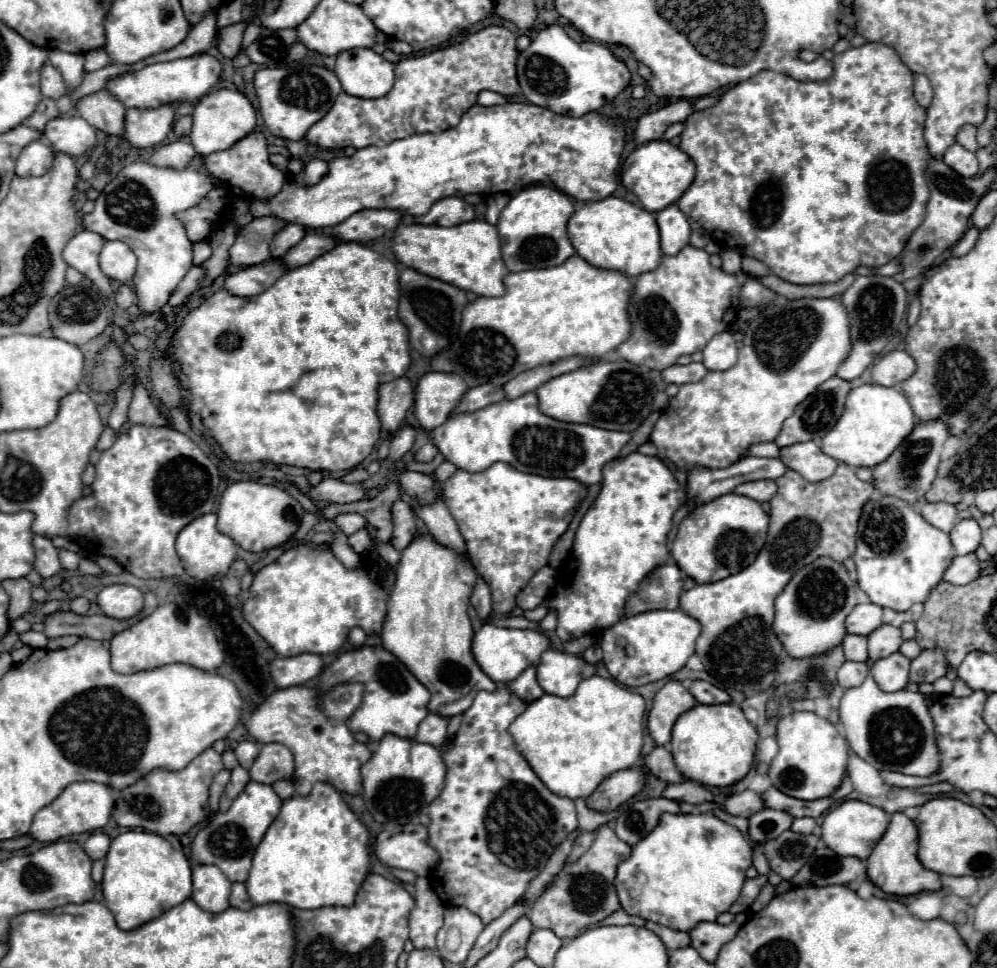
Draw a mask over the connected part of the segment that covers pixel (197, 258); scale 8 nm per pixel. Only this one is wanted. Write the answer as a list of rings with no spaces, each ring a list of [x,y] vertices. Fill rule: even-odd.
[[[198,242],[198,244],[194,244],[194,258],[192,258],[192,264],[194,264],[194,266],[200,266],[202,262],[206,262],[206,260],[210,258],[210,254],[212,254],[212,250],[210,250],[208,242]]]

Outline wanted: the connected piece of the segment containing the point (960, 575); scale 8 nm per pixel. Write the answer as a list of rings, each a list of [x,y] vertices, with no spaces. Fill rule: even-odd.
[[[966,554],[966,556],[956,556],[950,564],[950,568],[944,572],[944,582],[950,582],[954,586],[962,586],[968,584],[972,580],[978,578],[978,570],[980,570],[980,562],[974,554]]]

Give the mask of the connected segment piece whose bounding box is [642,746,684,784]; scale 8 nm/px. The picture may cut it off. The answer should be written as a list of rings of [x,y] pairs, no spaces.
[[[656,746],[642,760],[644,760],[644,766],[650,770],[652,776],[656,776],[656,778],[660,778],[668,784],[678,784],[678,782],[684,780],[682,774],[678,772],[676,764],[674,764],[674,758],[672,758],[670,750],[664,748],[664,746]]]

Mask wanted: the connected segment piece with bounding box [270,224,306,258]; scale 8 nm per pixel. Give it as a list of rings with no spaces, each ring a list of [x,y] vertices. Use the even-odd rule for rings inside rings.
[[[288,224],[286,228],[282,228],[270,244],[272,258],[282,258],[292,246],[296,246],[304,238],[304,234],[306,234],[306,230],[302,226],[296,226],[296,224]]]

